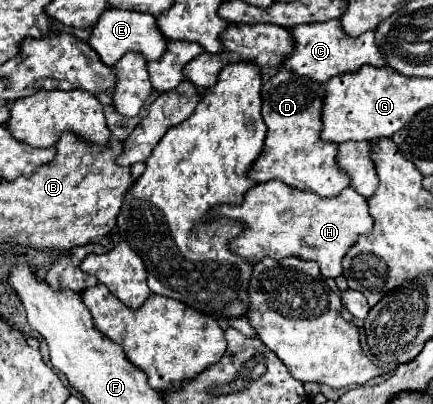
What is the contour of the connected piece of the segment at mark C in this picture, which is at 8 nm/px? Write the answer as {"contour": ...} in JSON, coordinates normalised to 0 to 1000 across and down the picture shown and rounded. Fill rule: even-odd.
{"contour":[[[758,50],[758,54],[721,54],[721,59],[693,59],[670,69],[670,89],[679,99],[679,124],[656,144],[651,163],[670,173],[684,188],[716,193],[725,203],[753,203],[771,188],[785,183],[818,183],[827,178],[841,158],[855,163],[887,163],[882,129],[873,124],[864,104],[859,79],[841,79],[827,94],[808,94],[790,79],[781,50]]]}

